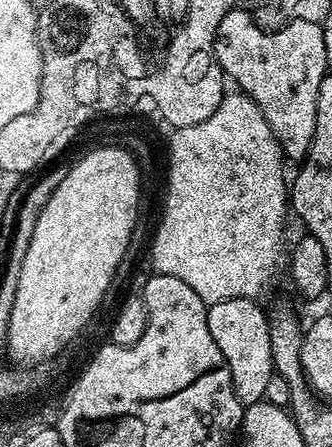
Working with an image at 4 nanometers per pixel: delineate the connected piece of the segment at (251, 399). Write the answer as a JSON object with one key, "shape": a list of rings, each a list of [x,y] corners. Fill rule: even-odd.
{"shape":[[[229,299],[211,303],[206,309],[208,333],[212,333],[212,341],[216,341],[216,345],[220,345],[220,353],[224,353],[236,397],[243,405],[263,402],[268,381],[276,373],[272,361],[270,320],[267,312],[261,311],[258,305],[253,299]]]}

